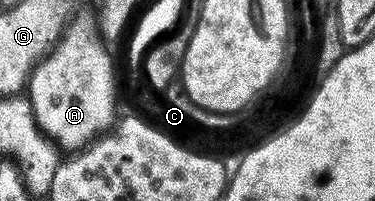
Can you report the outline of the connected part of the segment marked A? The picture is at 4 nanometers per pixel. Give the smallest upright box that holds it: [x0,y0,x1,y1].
[26,20,118,150]

